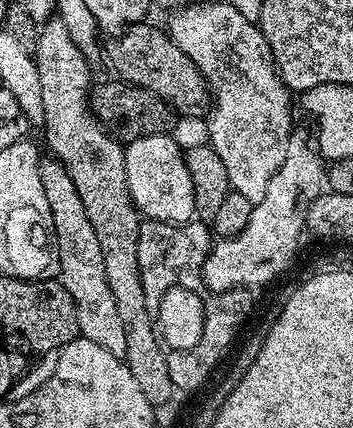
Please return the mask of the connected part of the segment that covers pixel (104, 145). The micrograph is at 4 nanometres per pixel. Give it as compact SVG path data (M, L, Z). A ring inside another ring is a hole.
M51 18L41 25L32 55L40 74L40 95L44 97L46 144L54 151L51 152L53 159L60 161L68 170L76 186L76 194L80 194L80 202L84 202L88 222L92 222L92 230L96 230L96 238L100 241L100 250L104 254L104 274L108 274L108 287L112 289L112 298L116 298L116 310L124 326L126 365L132 370L132 378L136 378L144 398L148 398L150 404L161 406L176 396L176 389L168 374L166 354L160 350L160 346L156 346L152 312L146 303L144 287L141 286L140 268L137 266L140 213L134 207L134 199L128 194L128 178L124 174L126 149L103 125L98 123L93 110L90 109L91 65L86 56L80 54L76 42L72 42L72 37L68 34L68 26L64 26L62 20Z

